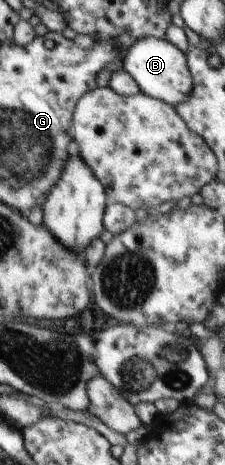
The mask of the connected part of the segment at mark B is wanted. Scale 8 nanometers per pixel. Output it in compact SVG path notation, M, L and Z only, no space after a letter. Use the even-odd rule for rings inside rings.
M156 38L138 40L128 48L128 53L119 66L136 80L142 93L174 107L187 102L192 93L193 79L185 53L168 40Z

